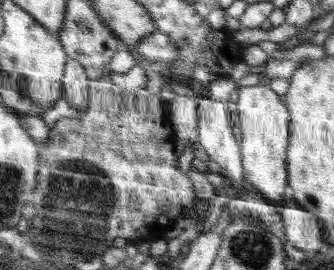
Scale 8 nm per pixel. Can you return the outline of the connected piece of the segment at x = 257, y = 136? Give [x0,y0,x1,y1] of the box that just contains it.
[236,85,290,205]

